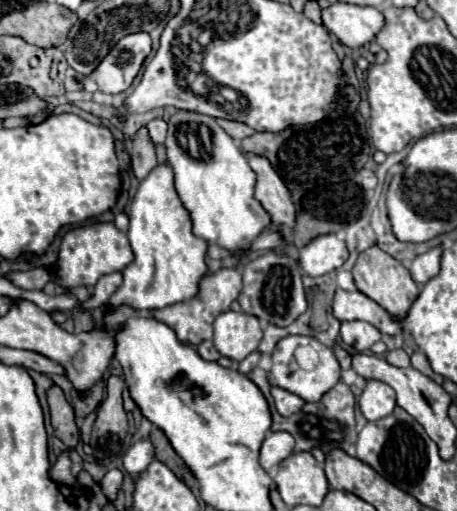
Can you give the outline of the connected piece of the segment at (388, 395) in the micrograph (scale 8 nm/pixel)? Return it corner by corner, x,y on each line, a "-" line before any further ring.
370,379
360,397
360,411
368,421
378,421
392,413
396,407
396,393
382,381

